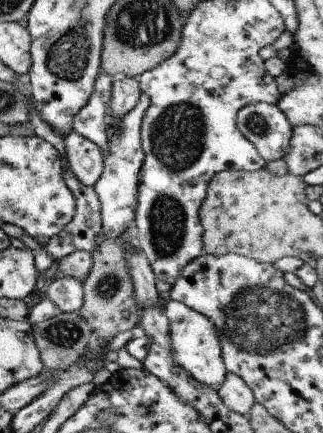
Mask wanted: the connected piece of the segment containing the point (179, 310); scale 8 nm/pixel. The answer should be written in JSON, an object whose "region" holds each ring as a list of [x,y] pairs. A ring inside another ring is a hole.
{"region":[[[165,298],[162,309],[169,321],[168,325],[170,325],[170,345],[172,345],[174,361],[202,385],[219,388],[224,383],[228,371],[222,359],[218,329],[214,327],[214,323],[208,317],[204,317],[202,313],[169,298]]]}

